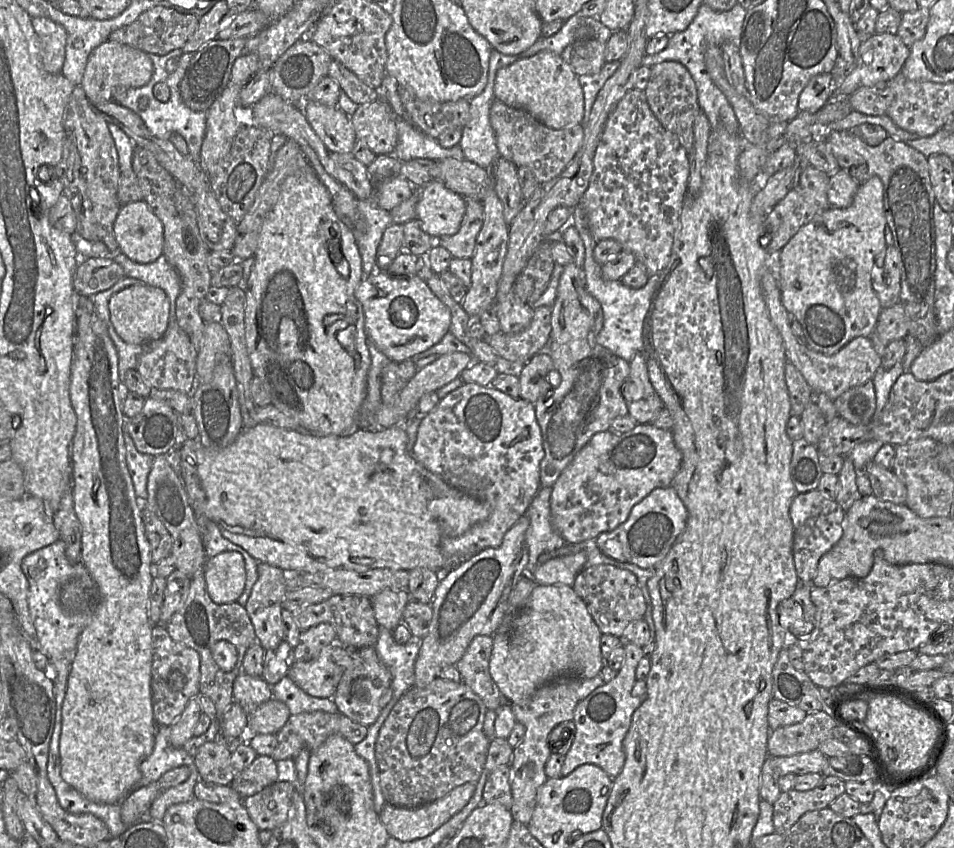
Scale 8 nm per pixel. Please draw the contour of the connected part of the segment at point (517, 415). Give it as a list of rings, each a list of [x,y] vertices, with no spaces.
[[[464,383],[462,386],[450,392],[446,397],[441,399],[436,407],[432,410],[432,412],[423,416],[418,428],[417,439],[414,445],[413,456],[415,457],[415,459],[426,469],[441,477],[448,485],[459,489],[469,496],[483,502],[485,505],[488,506],[489,509],[489,517],[485,521],[475,524],[461,536],[444,536],[442,538],[441,550],[446,557],[448,569],[453,568],[456,565],[468,560],[469,558],[475,556],[486,548],[495,548],[501,545],[506,532],[513,525],[515,525],[523,515],[525,515],[531,501],[533,500],[534,496],[541,486],[540,463],[544,455],[545,452],[542,443],[541,429],[536,419],[534,404],[522,398],[513,398],[497,390],[491,385],[481,386],[476,383]]]

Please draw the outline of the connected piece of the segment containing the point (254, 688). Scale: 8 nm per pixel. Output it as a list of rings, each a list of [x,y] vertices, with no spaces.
[[[242,671],[234,680],[233,702],[240,704],[248,715],[272,697],[272,686],[263,677],[253,677]]]

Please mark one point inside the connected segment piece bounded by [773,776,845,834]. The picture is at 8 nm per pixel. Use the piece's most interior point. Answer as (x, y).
(791, 805)

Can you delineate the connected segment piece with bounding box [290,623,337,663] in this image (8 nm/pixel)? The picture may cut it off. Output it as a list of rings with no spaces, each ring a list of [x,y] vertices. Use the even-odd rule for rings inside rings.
[[[320,623],[303,630],[299,637],[299,643],[294,648],[294,656],[290,662],[315,659],[324,647],[336,643],[336,641],[336,631],[329,623]]]

